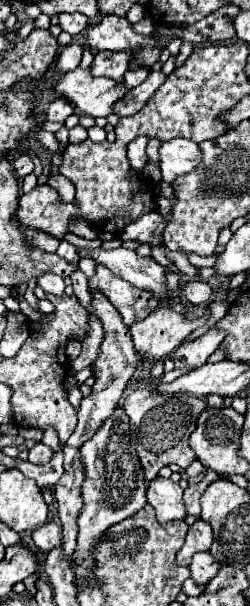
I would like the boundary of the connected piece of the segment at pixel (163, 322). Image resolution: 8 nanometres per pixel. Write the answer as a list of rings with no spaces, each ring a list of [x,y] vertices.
[[[160,306],[146,320],[130,326],[134,348],[146,360],[166,360],[190,332],[204,326],[209,315],[210,309],[207,308],[201,318],[186,320],[172,308]]]

